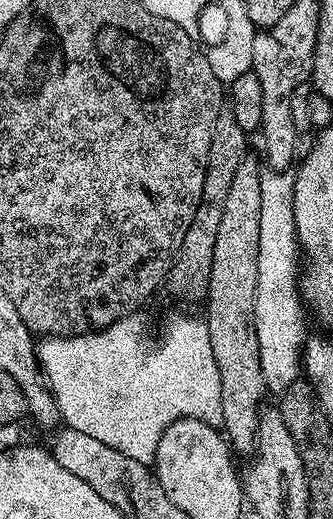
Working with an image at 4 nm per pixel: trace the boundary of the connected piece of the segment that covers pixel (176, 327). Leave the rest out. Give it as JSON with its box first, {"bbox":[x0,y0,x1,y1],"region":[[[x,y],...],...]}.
{"bbox":[37,313,223,465],"region":[[[130,313],[116,319],[109,327],[86,331],[83,335],[67,335],[64,337],[45,337],[37,347],[37,361],[43,372],[53,400],[57,403],[57,414],[64,426],[79,429],[79,433],[87,433],[87,437],[95,437],[95,441],[103,441],[103,445],[111,445],[111,449],[119,449],[127,457],[146,465],[152,464],[157,458],[159,441],[163,433],[172,423],[180,419],[203,419],[207,425],[220,428],[223,424],[223,401],[219,385],[219,365],[215,365],[215,353],[211,353],[211,333],[207,329],[204,318],[193,315],[173,315],[161,327],[161,336],[152,339],[149,336],[149,323],[141,313]]]}

